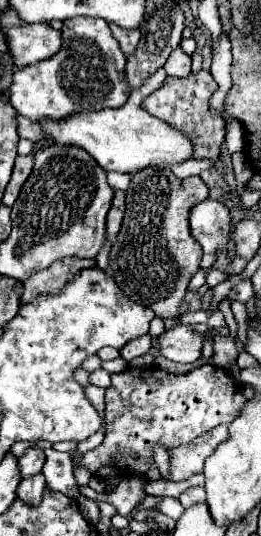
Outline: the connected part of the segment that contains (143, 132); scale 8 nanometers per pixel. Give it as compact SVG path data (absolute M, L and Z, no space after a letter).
M160 68L152 78L148 78L140 90L132 92L128 102L122 108L104 108L100 112L82 112L82 114L74 114L66 120L60 122L52 122L52 120L44 120L42 130L46 136L46 144L74 144L84 148L106 172L138 172L142 168L148 166L156 166L156 164L182 164L186 160L192 158L194 154L194 146L188 140L188 136L176 128L172 128L170 124L154 118L152 114L148 114L146 110L142 110L142 100L144 96L148 96L150 92L154 92L156 88L160 88L160 84L164 82L166 72Z

